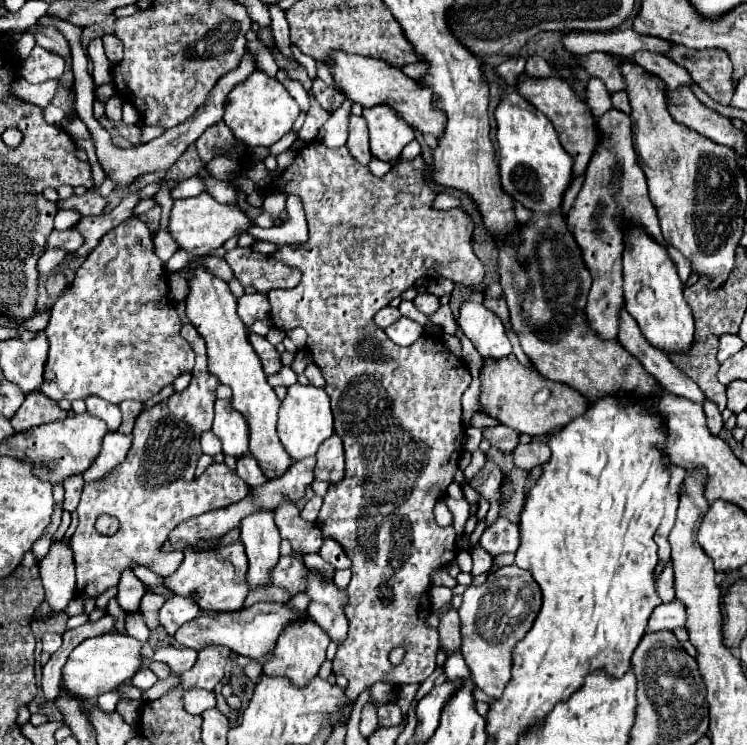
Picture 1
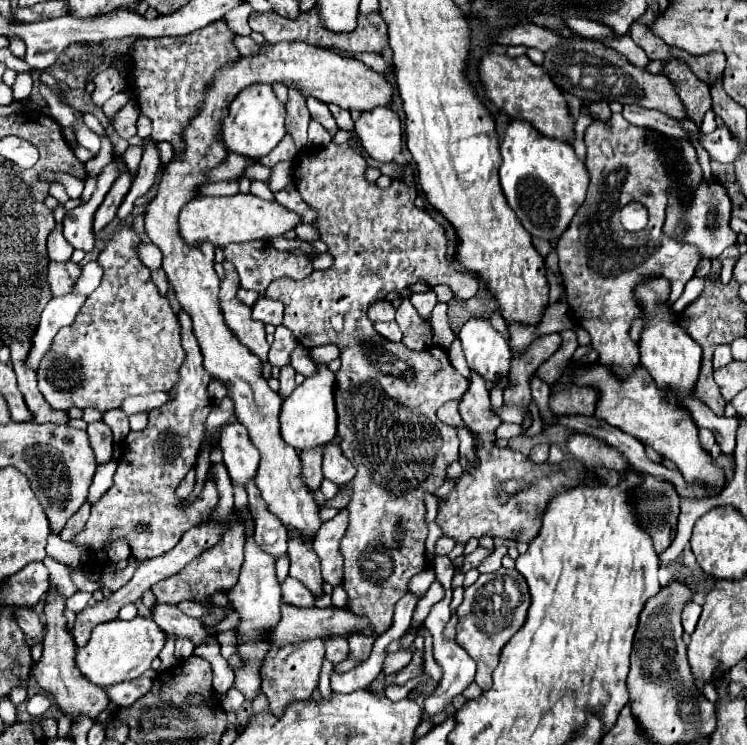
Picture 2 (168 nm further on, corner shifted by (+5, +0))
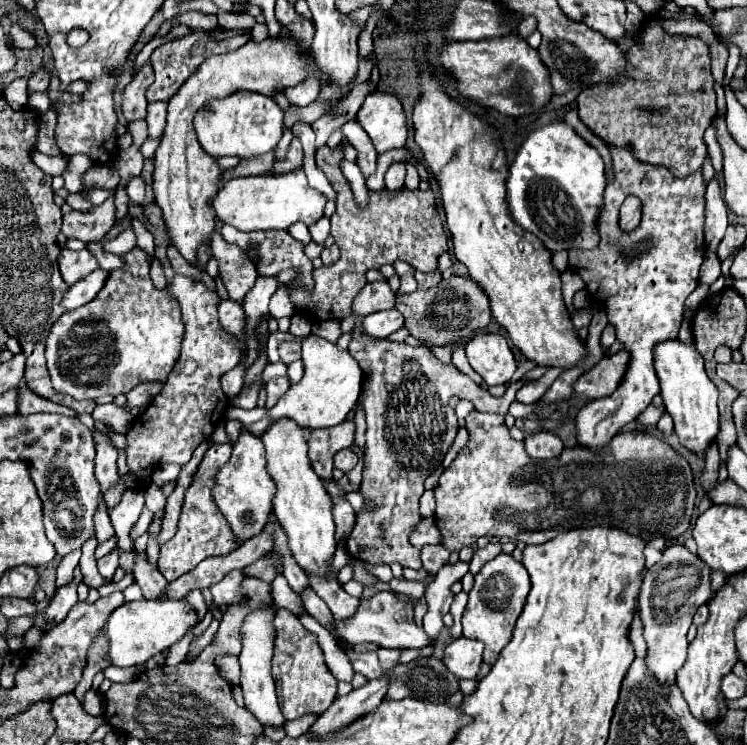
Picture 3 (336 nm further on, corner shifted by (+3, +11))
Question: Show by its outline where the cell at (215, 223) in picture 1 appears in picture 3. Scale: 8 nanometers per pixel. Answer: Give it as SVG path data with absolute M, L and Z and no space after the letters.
M295 170L277 176L233 178L211 200L211 206L219 222L231 224L241 232L253 232L253 230L289 228L295 222L305 222L309 226L323 216L325 202L327 198L321 192L309 188L303 170Z

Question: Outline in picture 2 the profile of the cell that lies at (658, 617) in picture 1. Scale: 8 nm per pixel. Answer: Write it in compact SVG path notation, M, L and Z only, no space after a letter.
M689 603L689 607L683 609L683 629L685 629L685 633L691 635L695 631L699 615L701 615L701 605L697 605L697 603Z

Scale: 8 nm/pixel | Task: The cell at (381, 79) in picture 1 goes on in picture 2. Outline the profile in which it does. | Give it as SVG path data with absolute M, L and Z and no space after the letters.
M263 43L257 55L239 57L223 65L215 71L213 81L203 91L203 101L197 109L197 115L183 129L183 151L173 155L173 159L163 167L163 177L157 185L157 193L147 205L145 211L145 231L149 239L163 251L163 269L169 277L169 283L175 287L177 299L181 307L193 319L193 331L199 341L201 353L205 357L205 367L211 375L221 379L229 389L229 395L235 403L235 415L247 427L251 443L261 453L261 463L257 469L255 485L259 487L267 509L277 515L277 519L287 527L287 531L297 531L305 541L313 541L315 533L321 527L319 509L321 505L315 501L313 491L307 487L301 475L301 457L289 447L279 433L279 411L281 411L281 395L271 391L267 381L261 375L261 361L257 355L249 353L249 349L239 343L237 337L231 335L225 325L223 313L219 309L219 277L213 269L215 247L211 243L199 243L191 247L183 243L179 233L179 211L185 203L199 195L199 189L209 183L209 171L221 165L227 159L227 151L223 151L223 143L219 143L219 123L225 117L225 107L231 99L245 87L253 83L283 83L289 89L297 89L303 97L313 97L321 103L335 103L341 109L359 109L371 111L379 105L389 105L393 87L381 73L367 69L357 59L339 57L333 51L323 47L307 45L307 43Z

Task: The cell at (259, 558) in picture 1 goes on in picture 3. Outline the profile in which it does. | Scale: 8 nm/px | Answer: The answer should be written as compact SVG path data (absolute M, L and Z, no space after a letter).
M275 604L263 606L263 608L253 608L243 624L241 624L241 654L239 654L239 664L241 664L241 688L245 696L245 708L261 722L261 724L271 724L271 726L283 726L283 714L277 702L275 694L275 684L271 676L271 658L273 658L273 616L275 616Z

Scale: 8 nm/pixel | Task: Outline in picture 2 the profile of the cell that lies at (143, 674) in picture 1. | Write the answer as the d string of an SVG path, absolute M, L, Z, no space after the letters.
M149 669L149 671L145 671L141 677L137 677L133 681L123 681L123 683L107 687L105 693L109 695L109 699L117 707L127 707L127 705L137 701L139 697L143 697L143 693L147 693L151 689L151 683L153 683L155 675L157 673L153 669Z

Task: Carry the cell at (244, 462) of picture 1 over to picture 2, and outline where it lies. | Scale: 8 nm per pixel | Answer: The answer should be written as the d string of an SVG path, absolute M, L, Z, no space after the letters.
M253 481L247 485L247 493L249 493L249 509L255 521L255 543L273 559L287 555L287 539L289 539L287 529L275 515L267 511L267 505L263 503L261 493Z

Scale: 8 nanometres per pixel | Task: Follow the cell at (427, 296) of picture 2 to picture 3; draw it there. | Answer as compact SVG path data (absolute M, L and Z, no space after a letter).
M415 272L415 278L417 278L417 284L419 284L419 290L425 290L425 288L433 288L441 282L441 272L433 272L433 274Z

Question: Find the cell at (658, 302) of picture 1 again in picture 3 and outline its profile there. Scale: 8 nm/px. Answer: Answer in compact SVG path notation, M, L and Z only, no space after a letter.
M679 338L659 342L653 348L653 364L655 372L661 384L661 396L667 412L673 418L675 424L675 434L679 442L705 456L707 446L715 440L717 428L719 428L719 414L717 414L717 388L713 382L707 378L701 354L695 350L695 344L685 344Z

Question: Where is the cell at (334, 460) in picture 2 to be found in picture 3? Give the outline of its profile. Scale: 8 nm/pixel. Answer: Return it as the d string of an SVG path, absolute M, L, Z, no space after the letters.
M345 448L345 450L337 452L337 456L335 456L335 468L339 468L341 472L349 472L349 470L355 468L355 464L357 464L357 456L355 456L353 450Z

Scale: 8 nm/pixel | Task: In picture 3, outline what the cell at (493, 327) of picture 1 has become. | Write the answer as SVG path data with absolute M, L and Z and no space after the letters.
M475 332L465 344L465 352L471 368L481 374L487 386L507 384L517 370L515 356L501 334Z

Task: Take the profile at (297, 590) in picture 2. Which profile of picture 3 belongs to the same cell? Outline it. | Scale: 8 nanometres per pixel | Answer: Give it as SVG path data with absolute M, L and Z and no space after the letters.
M305 588L305 592L299 594L301 600L303 600L303 606L305 610L319 622L319 624L325 624L325 628L331 628L331 612L327 608L327 604L313 592L313 588Z

